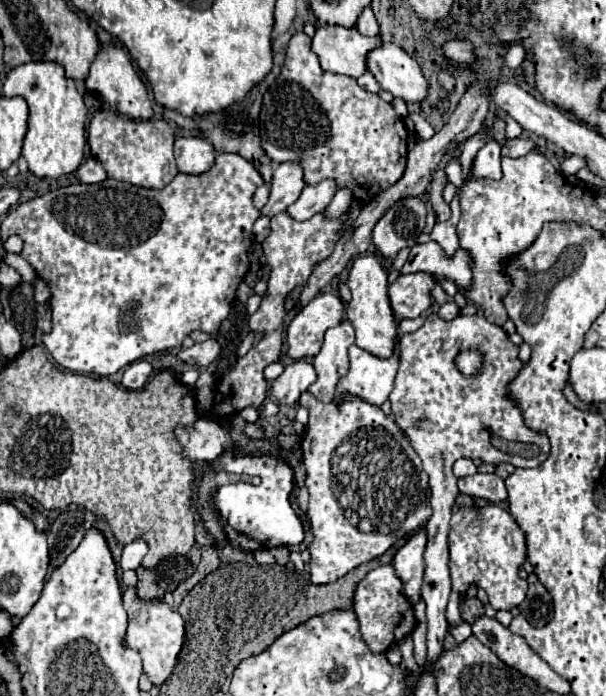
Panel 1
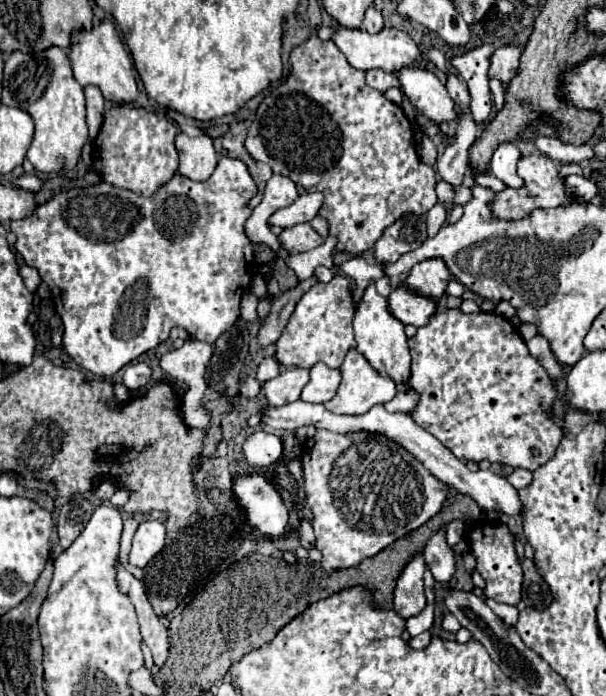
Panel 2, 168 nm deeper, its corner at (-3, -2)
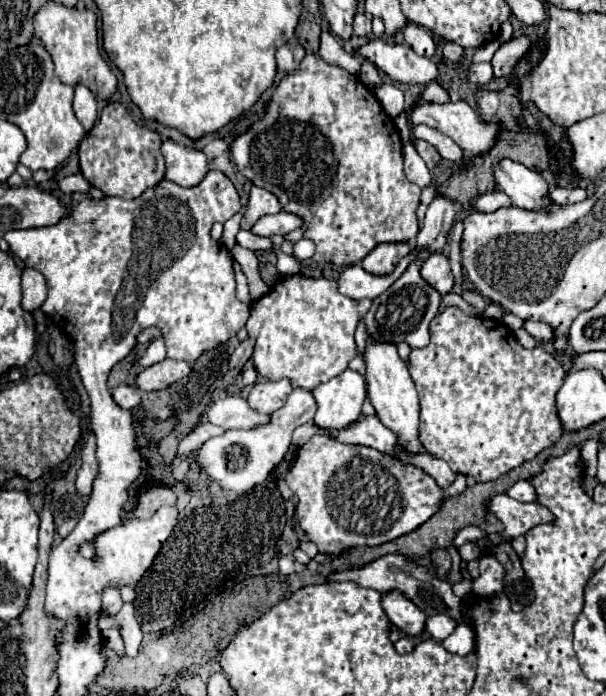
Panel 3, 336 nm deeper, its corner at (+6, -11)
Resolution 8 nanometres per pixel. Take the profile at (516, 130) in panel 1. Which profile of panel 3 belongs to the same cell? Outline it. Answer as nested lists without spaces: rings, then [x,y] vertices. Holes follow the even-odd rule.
[[[481,62],[481,64],[473,64],[467,78],[473,82],[473,84],[487,84],[491,78],[493,78],[493,68],[491,68],[491,62]]]

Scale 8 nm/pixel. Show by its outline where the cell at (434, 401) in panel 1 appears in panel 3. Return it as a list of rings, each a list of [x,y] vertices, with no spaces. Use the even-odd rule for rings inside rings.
[[[445,308],[431,322],[429,346],[411,350],[409,360],[409,372],[421,402],[419,438],[429,454],[445,460],[457,474],[473,476],[477,482],[497,480],[511,468],[533,460],[563,434],[555,410],[555,394],[567,376],[565,368],[539,346],[533,350],[523,348],[513,330],[499,320],[467,316],[459,308]]]

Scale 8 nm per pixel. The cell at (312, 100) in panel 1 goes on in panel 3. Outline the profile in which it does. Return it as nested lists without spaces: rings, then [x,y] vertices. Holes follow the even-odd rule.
[[[309,54],[301,60],[299,68],[291,74],[287,74],[279,86],[273,92],[273,98],[267,106],[265,116],[253,124],[247,134],[241,134],[239,138],[235,138],[235,142],[231,144],[231,160],[237,164],[239,172],[253,182],[255,186],[261,186],[265,190],[269,190],[271,194],[275,194],[283,206],[283,212],[291,212],[295,216],[299,216],[303,220],[301,230],[303,230],[303,238],[309,238],[315,242],[315,254],[313,254],[313,262],[331,262],[335,266],[351,266],[355,262],[361,262],[377,244],[383,242],[409,242],[411,238],[417,236],[419,232],[419,224],[417,224],[417,216],[415,210],[419,206],[419,196],[421,196],[421,188],[417,184],[411,184],[403,172],[403,148],[401,148],[401,138],[399,138],[399,130],[395,128],[393,120],[385,114],[385,110],[381,108],[379,100],[375,98],[375,94],[353,74],[349,74],[347,70],[339,68],[339,66],[331,66],[327,64],[319,54]]]

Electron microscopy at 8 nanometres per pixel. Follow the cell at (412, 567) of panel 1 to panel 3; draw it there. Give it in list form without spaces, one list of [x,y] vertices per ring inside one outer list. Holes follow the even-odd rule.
[[[389,592],[389,596],[383,596],[383,610],[387,618],[409,636],[419,636],[425,628],[427,616],[411,600],[405,600],[401,592]]]

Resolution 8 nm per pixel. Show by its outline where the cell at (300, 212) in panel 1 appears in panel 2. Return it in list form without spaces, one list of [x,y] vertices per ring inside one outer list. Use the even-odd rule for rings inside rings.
[[[304,193],[292,205],[288,205],[284,209],[278,209],[268,219],[268,223],[270,225],[278,225],[282,229],[298,225],[298,223],[308,223],[318,215],[322,203],[324,203],[324,195],[322,193]]]

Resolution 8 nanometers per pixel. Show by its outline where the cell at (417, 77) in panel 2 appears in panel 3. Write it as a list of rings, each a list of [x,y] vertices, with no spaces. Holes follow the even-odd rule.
[[[419,100],[417,106],[411,110],[411,122],[417,126],[417,124],[427,124],[435,130],[439,130],[441,134],[449,136],[457,146],[461,146],[469,156],[483,156],[487,154],[499,134],[501,134],[501,124],[499,122],[485,122],[479,118],[479,114],[465,102],[465,100],[459,100],[459,102],[447,102],[447,104],[429,104],[429,102],[423,102]]]

